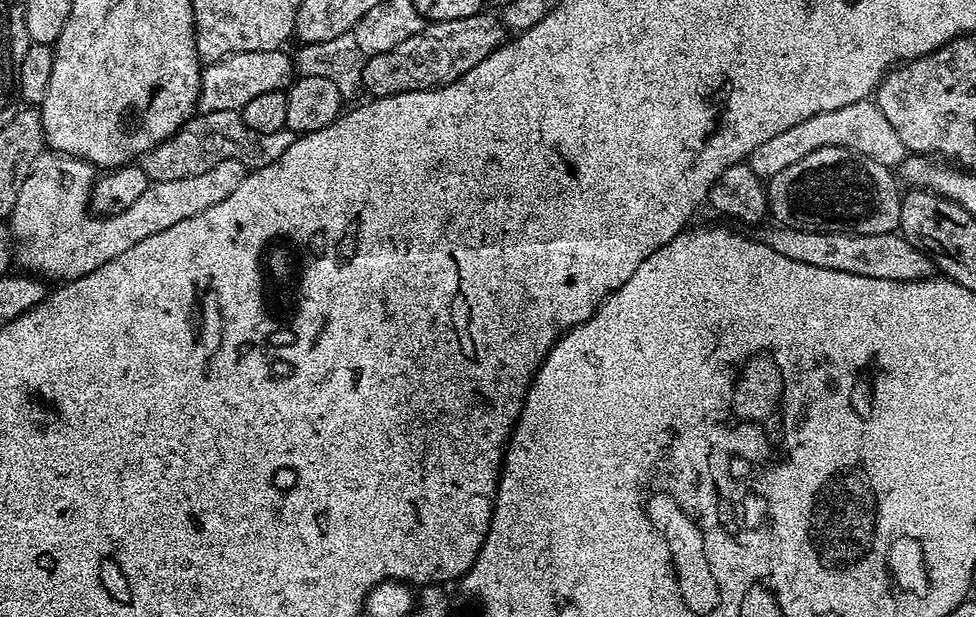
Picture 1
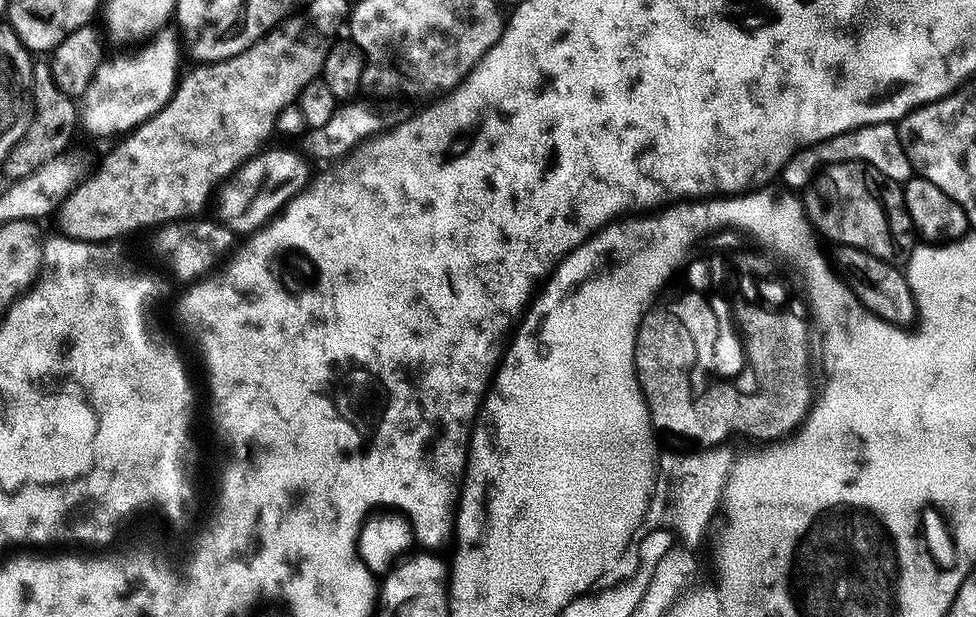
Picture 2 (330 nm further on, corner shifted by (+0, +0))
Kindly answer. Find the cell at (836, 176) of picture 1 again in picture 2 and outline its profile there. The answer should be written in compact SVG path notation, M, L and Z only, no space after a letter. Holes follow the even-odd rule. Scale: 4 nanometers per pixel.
M854 162L831 164L822 169L802 192L808 223L825 241L833 240L833 245L857 248L887 264L907 265L912 249L917 247L918 237L910 214L906 212L901 185L894 180L881 179L880 188L872 189L864 172L865 165ZM888 220L900 220L900 228L904 231L900 240L896 237L895 226L888 224Z

